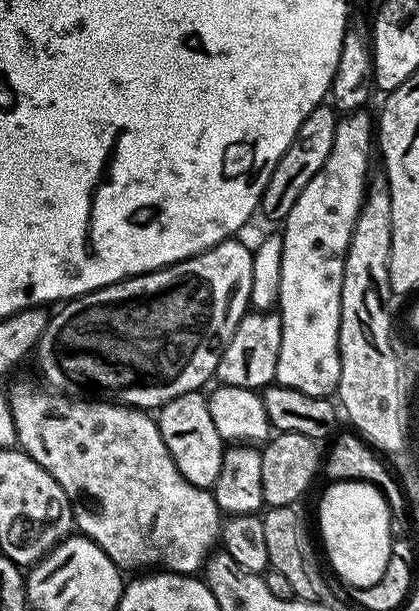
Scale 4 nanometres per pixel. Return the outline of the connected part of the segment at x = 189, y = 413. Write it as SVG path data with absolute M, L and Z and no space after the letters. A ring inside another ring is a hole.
M201 391L180 394L180 398L172 398L163 408L157 409L156 419L160 438L164 438L164 446L168 446L168 454L172 454L172 462L176 462L176 470L184 474L192 486L213 489L216 478L220 478L224 442L220 438L220 430L212 423L212 414L208 410L208 399Z

